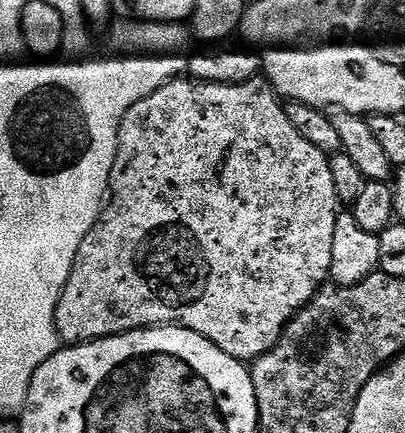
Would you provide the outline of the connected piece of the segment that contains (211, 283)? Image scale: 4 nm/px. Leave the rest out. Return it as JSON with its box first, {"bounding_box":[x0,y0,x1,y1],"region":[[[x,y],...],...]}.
{"bounding_box":[55,79,339,363],"region":[[[174,79],[147,95],[147,99],[139,99],[139,103],[135,103],[121,120],[117,158],[109,180],[111,196],[95,227],[91,227],[87,239],[83,239],[83,247],[79,247],[79,255],[75,255],[71,275],[55,307],[58,338],[66,346],[86,345],[89,341],[129,333],[132,329],[177,325],[203,335],[215,343],[219,351],[242,363],[252,363],[264,353],[270,353],[284,335],[289,320],[330,280],[331,243],[335,240],[339,202],[335,182],[331,180],[329,159],[330,154],[319,151],[319,147],[307,143],[307,139],[295,131],[291,119],[285,114],[282,98],[265,79],[254,79],[242,85],[211,85],[207,81]]]}

